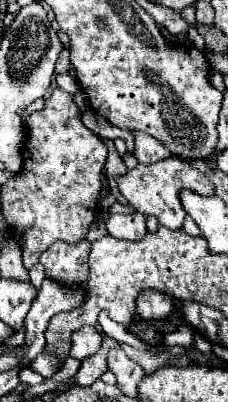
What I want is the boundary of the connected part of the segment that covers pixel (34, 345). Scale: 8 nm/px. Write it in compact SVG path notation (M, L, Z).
M45 277L37 299L33 301L33 307L29 315L25 317L25 349L19 351L17 357L33 361L45 347L43 333L49 323L49 319L61 311L75 311L77 307L83 307L83 301L87 297L87 287L65 287L63 283L51 283L49 277Z

